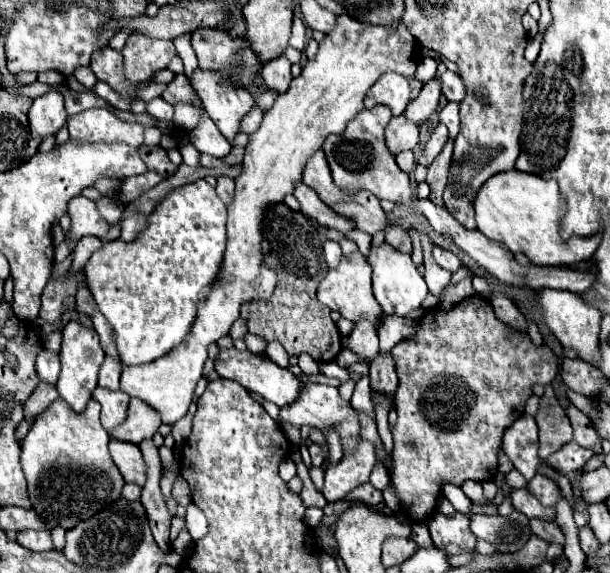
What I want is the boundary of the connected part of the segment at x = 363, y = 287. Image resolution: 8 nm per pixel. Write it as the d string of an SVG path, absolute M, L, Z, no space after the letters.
M356 251L354 255L342 257L340 265L334 267L334 269L328 269L326 277L318 285L318 293L316 293L318 295L318 301L322 305L330 307L332 311L338 311L342 317L346 317L350 321L356 321L360 317L366 317L372 323L376 323L384 313L382 313L378 301L372 295L372 279L370 279L370 275L372 275L370 263L366 261L366 257L360 251Z

